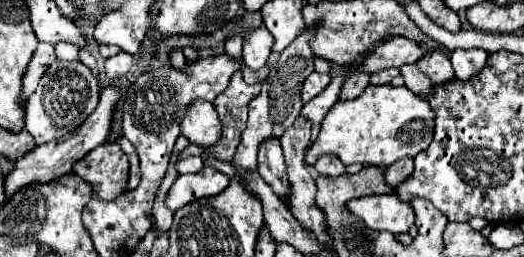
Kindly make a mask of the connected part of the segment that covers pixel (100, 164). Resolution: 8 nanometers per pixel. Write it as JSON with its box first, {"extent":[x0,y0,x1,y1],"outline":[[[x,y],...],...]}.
{"extent":[72,142,128,200],"outline":[[[104,142],[78,160],[72,168],[82,180],[92,184],[92,190],[102,200],[112,200],[126,190],[128,182],[128,156],[118,142]]]}

